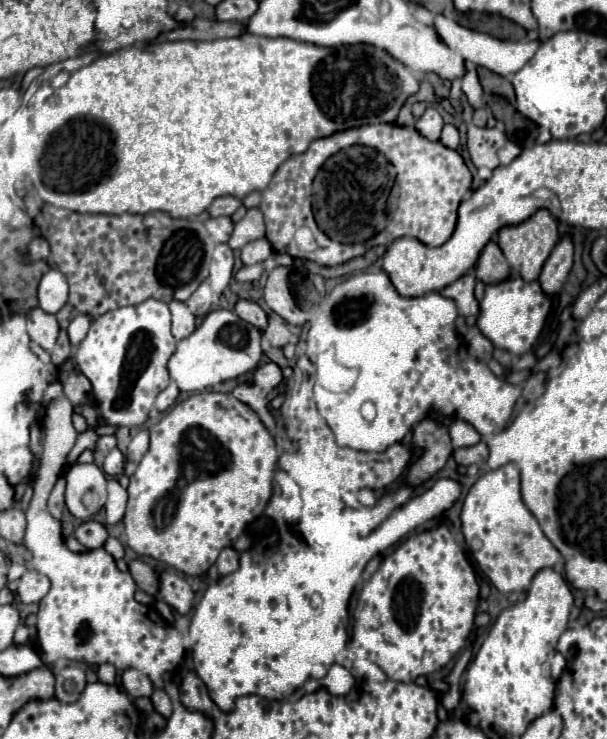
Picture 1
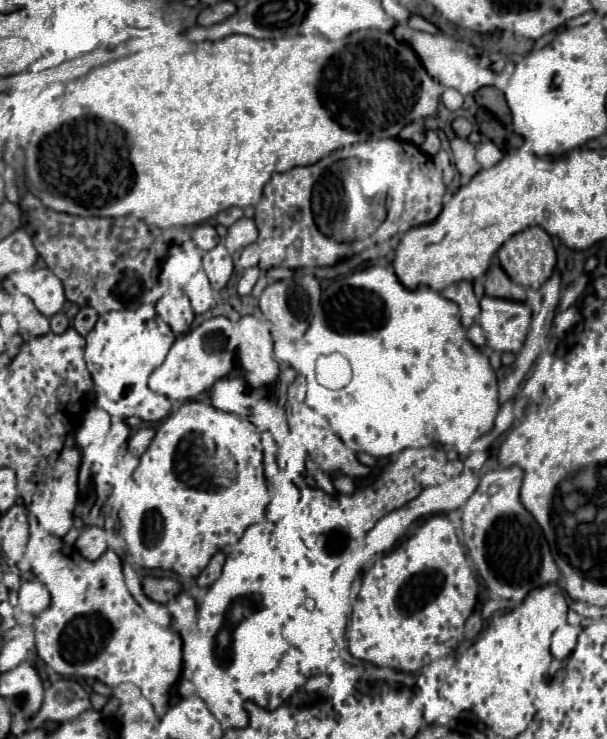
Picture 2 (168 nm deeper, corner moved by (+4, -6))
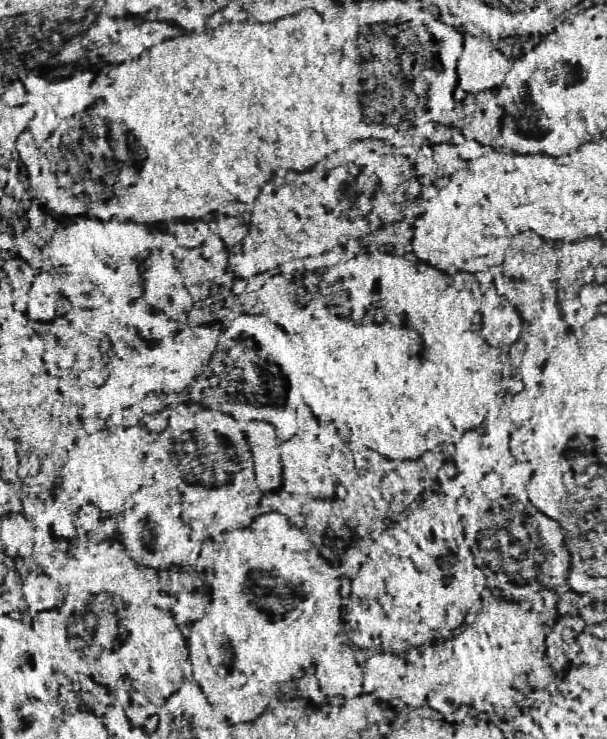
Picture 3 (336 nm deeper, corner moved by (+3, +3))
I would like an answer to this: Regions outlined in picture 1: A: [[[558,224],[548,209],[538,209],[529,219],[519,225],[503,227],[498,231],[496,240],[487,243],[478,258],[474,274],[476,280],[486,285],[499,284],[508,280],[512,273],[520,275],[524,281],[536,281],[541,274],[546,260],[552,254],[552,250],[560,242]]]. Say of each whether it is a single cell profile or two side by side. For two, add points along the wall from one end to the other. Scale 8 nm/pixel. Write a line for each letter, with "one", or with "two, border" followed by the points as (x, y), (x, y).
A: two, border (496, 240), (497, 247), (505, 256), (512, 272)

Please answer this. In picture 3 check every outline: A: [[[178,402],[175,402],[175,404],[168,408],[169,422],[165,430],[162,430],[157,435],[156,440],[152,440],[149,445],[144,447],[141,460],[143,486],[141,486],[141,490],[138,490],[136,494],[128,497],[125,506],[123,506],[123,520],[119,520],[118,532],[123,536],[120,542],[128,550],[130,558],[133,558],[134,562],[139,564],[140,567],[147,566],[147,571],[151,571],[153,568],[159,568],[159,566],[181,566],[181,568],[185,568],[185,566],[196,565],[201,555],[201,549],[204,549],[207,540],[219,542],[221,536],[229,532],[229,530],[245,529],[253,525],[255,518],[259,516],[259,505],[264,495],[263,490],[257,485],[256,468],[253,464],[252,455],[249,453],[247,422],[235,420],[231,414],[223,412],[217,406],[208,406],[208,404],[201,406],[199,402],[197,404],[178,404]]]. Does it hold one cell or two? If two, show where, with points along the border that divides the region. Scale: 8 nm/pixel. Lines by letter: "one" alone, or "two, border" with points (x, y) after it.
A: one

